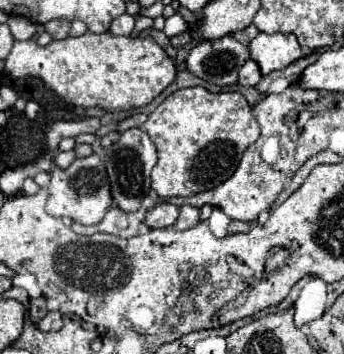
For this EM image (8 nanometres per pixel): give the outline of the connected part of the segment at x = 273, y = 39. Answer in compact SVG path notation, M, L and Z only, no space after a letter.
M261 32L249 44L251 60L255 60L261 68L261 74L269 74L273 70L287 68L291 62L303 58L303 50L293 34L265 34Z

